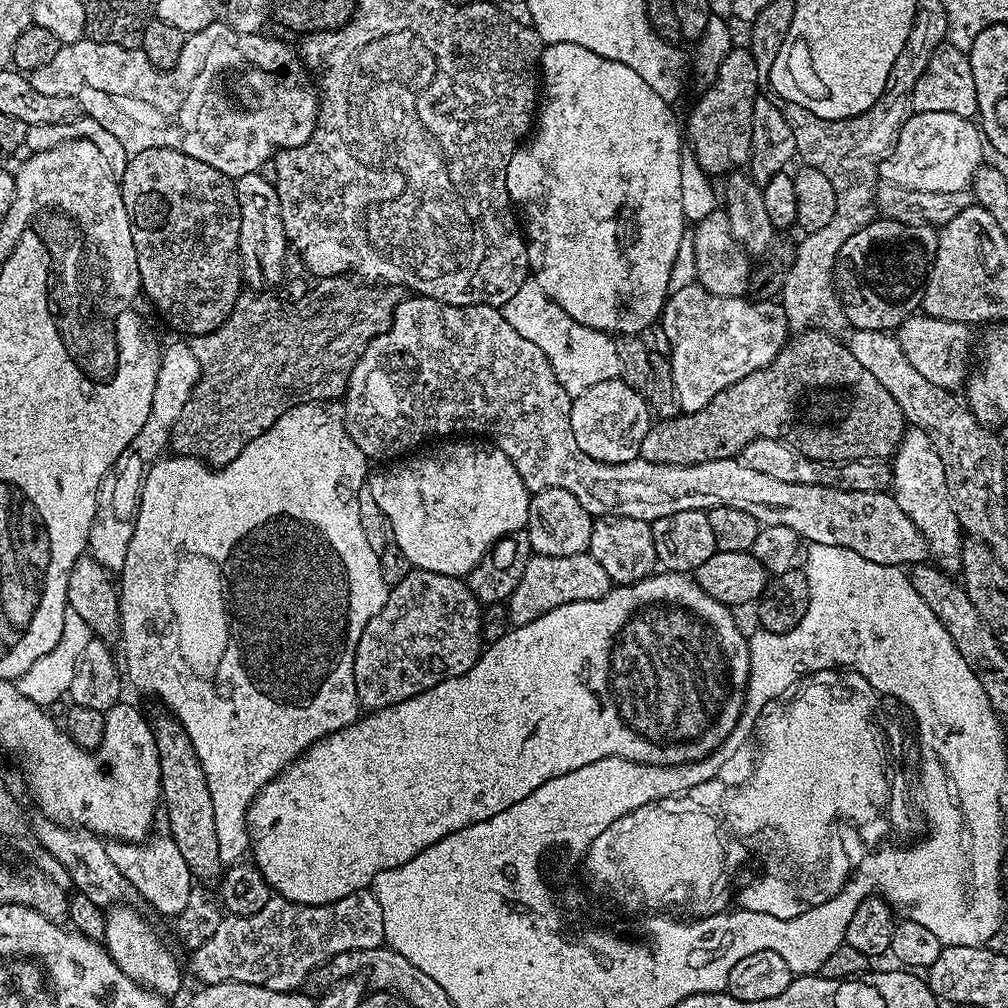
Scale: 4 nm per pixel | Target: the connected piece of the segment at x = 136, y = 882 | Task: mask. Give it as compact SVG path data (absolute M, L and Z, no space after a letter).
M152 834L139 842L112 838L106 843L106 854L110 854L114 866L122 870L122 878L130 882L137 897L141 896L154 911L161 912L168 918L175 918L190 898L194 877L190 866L186 866L186 858L182 858L182 853L178 851L171 835L163 835Z

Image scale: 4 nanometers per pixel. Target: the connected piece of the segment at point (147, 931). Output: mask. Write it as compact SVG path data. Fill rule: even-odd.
M113 906L107 909L106 930L103 943L110 958L134 982L146 990L158 993L165 998L173 998L180 992L180 964L176 956L164 945L164 940L152 929L152 924L140 912L128 908L132 906Z

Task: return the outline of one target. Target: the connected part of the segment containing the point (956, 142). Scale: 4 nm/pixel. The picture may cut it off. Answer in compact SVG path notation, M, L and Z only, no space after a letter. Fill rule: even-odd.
M913 112L900 127L900 135L892 151L880 161L878 176L883 183L906 186L906 190L938 190L938 194L950 194L971 185L976 172L985 163L984 148L986 152L981 129L969 117L945 112Z

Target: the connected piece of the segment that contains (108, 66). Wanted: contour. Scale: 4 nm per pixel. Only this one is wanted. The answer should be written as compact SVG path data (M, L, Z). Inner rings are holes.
M223 22L211 24L191 33L184 41L178 62L172 68L163 70L155 68L146 58L146 54L140 50L121 50L118 46L101 46L100 43L85 38L60 47L58 54L54 54L51 62L46 62L46 66L38 66L38 70L31 72L30 79L34 90L38 90L38 94L74 98L80 104L81 113L94 118L94 122L106 126L106 130L110 130L110 134L114 134L114 138L118 138L118 142L126 146L129 154L151 148L178 150L182 154L190 154L190 158L198 158L198 162L206 162L214 166L214 170L222 170L222 174L235 178L242 174L261 171L265 167L263 164L267 160L269 163L277 150L297 148L305 144L316 133L316 119L320 116L320 97L313 85L311 88L310 85L304 84L306 69L297 49L293 45L291 48L290 45L283 44L280 40L271 40L270 37L264 35L255 32L236 32L230 25Z

